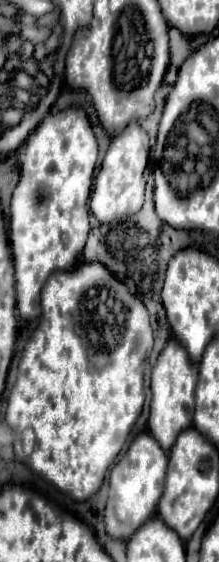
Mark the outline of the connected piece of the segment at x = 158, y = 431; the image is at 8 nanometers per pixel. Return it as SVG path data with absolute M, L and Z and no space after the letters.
M172 338L162 350L162 354L158 356L158 362L150 376L152 404L150 404L148 430L166 452L170 452L170 448L174 446L176 436L192 426L196 382L198 382L198 366L190 362L186 350Z

